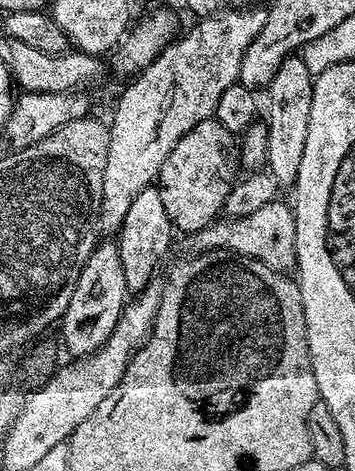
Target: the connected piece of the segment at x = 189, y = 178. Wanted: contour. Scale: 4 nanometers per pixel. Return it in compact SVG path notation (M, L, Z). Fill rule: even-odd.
M215 117L202 120L166 156L158 179L158 189L162 196L162 205L166 207L166 216L170 216L173 227L184 234L199 235L221 217L226 196L238 181L236 170L241 169L240 151L237 135L231 134Z

